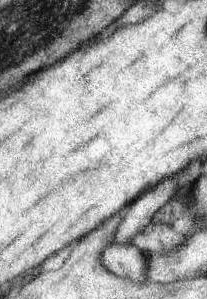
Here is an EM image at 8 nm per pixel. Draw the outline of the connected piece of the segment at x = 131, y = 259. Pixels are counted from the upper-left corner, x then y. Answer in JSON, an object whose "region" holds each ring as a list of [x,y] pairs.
{"region":[[[113,241],[100,253],[104,268],[119,277],[133,281],[150,281],[147,278],[145,254],[132,243],[120,244]]]}

